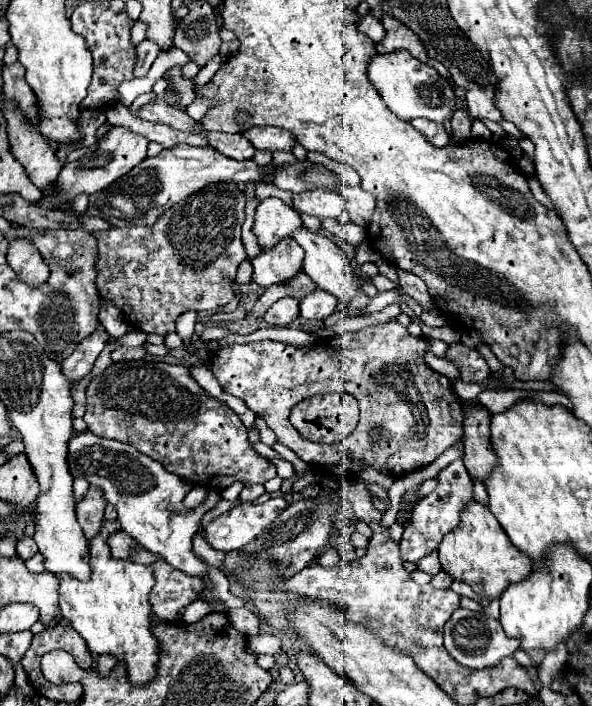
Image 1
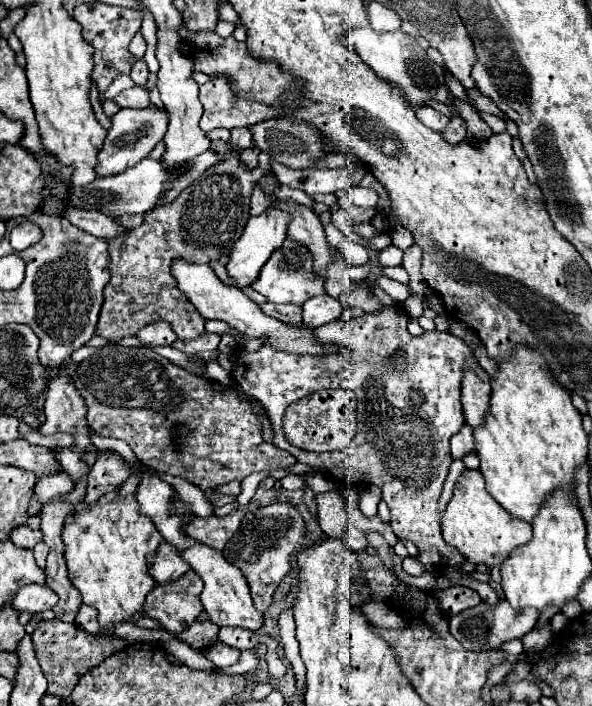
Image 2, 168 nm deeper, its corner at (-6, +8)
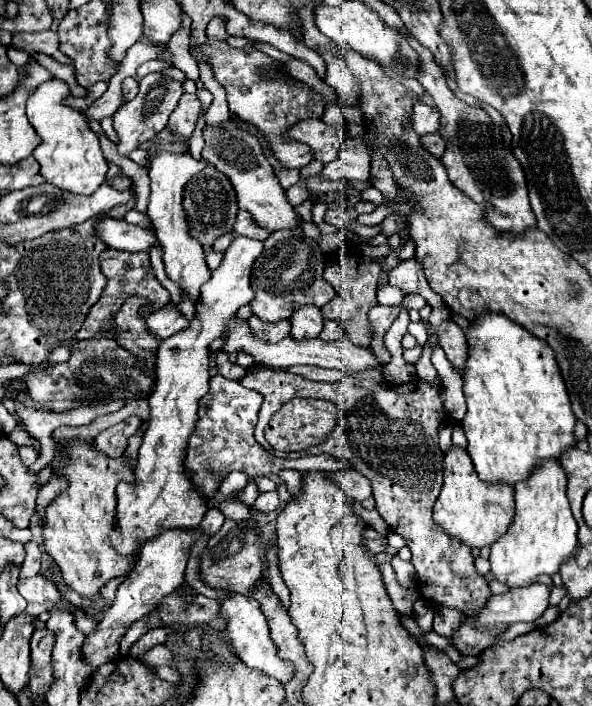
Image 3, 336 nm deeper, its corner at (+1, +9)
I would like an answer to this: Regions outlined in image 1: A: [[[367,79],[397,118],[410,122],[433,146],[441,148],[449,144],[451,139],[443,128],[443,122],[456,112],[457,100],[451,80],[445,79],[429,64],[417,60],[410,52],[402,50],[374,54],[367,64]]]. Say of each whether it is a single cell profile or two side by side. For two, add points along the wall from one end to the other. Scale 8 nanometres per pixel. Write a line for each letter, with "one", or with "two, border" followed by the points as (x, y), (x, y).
A: two, border (409, 121), (417, 116), (422, 116), (442, 123)

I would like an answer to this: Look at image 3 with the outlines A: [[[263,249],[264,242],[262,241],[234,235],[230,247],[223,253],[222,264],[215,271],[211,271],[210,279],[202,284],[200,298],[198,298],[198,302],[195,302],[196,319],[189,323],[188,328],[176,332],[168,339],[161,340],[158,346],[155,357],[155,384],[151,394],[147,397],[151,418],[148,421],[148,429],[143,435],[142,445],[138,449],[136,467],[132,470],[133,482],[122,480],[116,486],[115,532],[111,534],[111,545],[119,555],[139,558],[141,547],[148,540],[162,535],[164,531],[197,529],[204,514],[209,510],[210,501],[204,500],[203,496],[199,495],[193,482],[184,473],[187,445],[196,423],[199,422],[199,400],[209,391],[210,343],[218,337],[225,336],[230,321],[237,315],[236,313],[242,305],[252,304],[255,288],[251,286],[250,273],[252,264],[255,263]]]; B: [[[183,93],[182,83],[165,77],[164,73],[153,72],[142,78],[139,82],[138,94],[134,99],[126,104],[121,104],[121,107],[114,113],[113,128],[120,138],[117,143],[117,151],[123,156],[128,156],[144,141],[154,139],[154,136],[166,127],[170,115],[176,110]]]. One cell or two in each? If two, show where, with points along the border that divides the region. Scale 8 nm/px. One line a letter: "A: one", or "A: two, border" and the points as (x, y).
A: one
B: one

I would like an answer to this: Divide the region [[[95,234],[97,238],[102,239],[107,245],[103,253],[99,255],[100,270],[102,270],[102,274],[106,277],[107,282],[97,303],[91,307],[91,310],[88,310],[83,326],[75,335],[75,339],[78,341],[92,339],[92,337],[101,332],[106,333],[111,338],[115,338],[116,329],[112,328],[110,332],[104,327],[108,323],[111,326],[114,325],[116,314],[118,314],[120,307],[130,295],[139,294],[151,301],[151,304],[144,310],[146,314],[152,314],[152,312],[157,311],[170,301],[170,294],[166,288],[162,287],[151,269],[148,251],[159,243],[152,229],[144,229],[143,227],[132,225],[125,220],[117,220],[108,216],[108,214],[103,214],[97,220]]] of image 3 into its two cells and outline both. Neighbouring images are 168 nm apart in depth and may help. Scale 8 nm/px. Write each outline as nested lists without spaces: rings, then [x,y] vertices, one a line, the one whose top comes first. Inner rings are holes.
[[[103,214],[97,220],[97,238],[106,243],[107,248],[122,252],[148,252],[159,243],[153,230],[132,225],[125,220],[117,220],[108,214]]]
[[[106,248],[103,253],[99,255],[99,265],[107,282],[97,303],[91,307],[91,310],[88,310],[87,318],[84,320],[83,326],[75,335],[75,339],[78,341],[92,339],[92,337],[101,332],[106,333],[107,336],[111,336],[111,338],[115,338],[116,329],[112,328],[110,332],[104,327],[106,327],[108,323],[110,323],[111,326],[114,325],[116,314],[118,314],[120,307],[130,295],[139,294],[147,297],[151,301],[151,304],[144,310],[146,314],[152,314],[152,312],[157,311],[170,301],[170,294],[167,292],[167,289],[162,287],[152,272],[148,252],[129,253]]]

